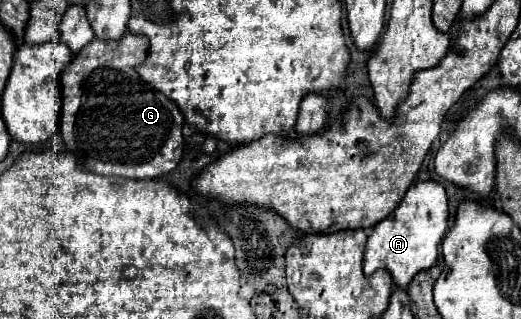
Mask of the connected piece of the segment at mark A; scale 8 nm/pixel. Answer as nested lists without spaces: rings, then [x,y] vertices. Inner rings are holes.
[[[433,179],[413,181],[407,189],[401,203],[389,213],[383,221],[373,227],[373,233],[367,237],[365,255],[363,255],[363,273],[371,275],[379,267],[385,267],[397,287],[407,289],[409,281],[421,269],[429,269],[437,261],[437,249],[447,233],[447,195],[445,187]]]

